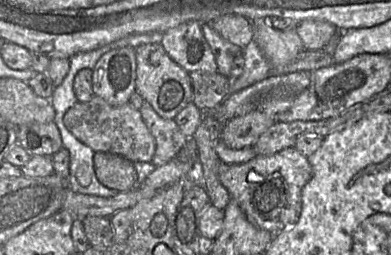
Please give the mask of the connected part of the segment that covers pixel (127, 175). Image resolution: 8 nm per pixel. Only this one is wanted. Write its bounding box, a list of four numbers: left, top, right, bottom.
[94,152,138,192]

